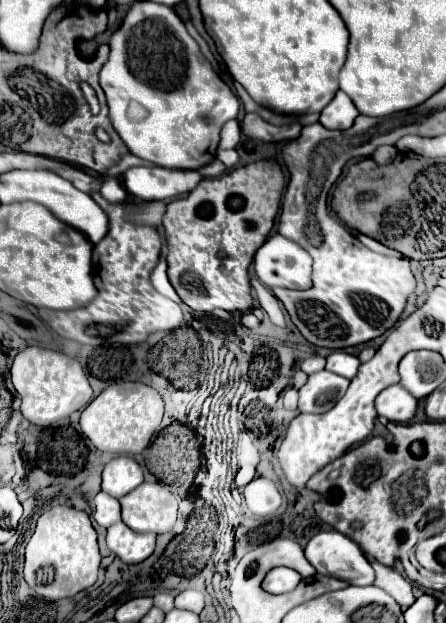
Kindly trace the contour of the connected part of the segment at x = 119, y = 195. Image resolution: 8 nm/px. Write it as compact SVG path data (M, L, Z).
M108 177L102 187L100 193L110 201L110 203L118 203L118 201L126 201L128 199L128 191L124 189L124 185L120 183L120 179L116 177Z

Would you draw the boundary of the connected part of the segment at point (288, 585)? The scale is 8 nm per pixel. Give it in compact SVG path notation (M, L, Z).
M276 567L276 569L272 569L266 577L264 577L264 581L262 581L262 587L264 587L264 591L268 591L268 593L288 593L288 591L294 591L296 589L296 585L300 583L300 575L296 573L296 571L292 571L292 569L286 569L286 567Z

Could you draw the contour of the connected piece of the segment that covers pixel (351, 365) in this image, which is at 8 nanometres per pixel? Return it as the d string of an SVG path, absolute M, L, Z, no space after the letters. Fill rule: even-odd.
M332 351L328 355L326 369L332 371L332 373L342 375L346 379L352 379L358 373L358 367L360 367L360 359L356 355L350 355L346 351Z

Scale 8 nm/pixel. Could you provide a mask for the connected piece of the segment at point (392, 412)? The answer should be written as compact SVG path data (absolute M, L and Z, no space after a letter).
M390 385L376 397L376 411L380 417L386 417L392 423L408 423L416 413L418 401L404 387Z

